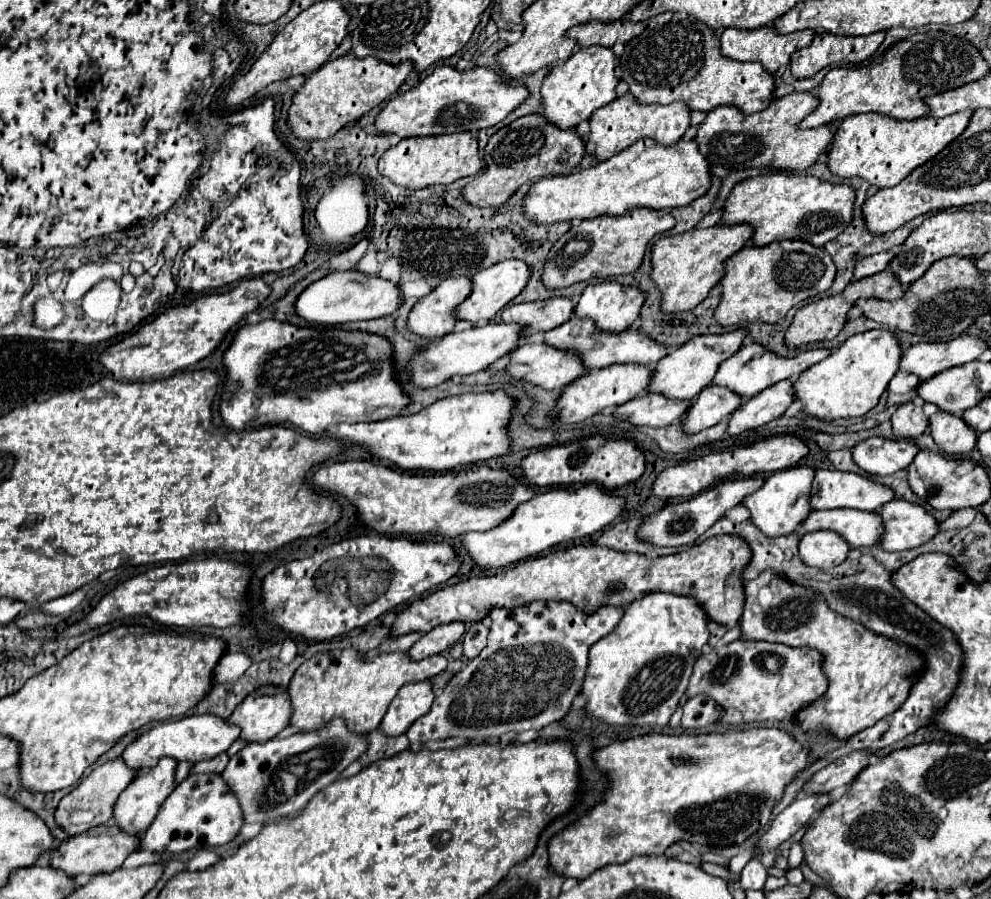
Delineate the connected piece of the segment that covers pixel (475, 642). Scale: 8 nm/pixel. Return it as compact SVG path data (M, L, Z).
M473 623L469 631L463 635L463 653L465 657L473 659L481 653L481 649L487 645L487 633L489 629L483 623Z

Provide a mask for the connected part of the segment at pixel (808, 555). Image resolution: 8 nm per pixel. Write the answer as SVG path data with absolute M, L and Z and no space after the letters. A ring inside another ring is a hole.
M833 531L807 533L799 541L799 557L805 565L817 569L831 569L845 561L849 553L849 543Z

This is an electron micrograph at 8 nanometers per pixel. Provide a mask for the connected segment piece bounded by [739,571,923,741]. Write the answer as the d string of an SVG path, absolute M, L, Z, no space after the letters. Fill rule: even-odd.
M763 571L757 579L743 581L743 591L745 605L739 619L741 639L771 641L789 647L811 647L821 655L821 669L829 687L817 701L813 701L813 705L807 705L797 713L795 723L805 733L827 731L831 737L847 741L861 729L875 725L879 719L891 715L903 705L915 673L919 673L923 665L921 655L913 649L835 615L821 595L789 583L773 571ZM763 591L765 601L761 597Z

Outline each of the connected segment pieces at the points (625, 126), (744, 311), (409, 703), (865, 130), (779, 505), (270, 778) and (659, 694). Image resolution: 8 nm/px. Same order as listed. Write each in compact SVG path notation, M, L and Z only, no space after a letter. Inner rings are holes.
M625 93L625 95L617 97L615 101L607 103L605 107L597 109L591 115L589 125L591 125L591 131L589 131L587 141L595 145L593 157L597 161L607 161L609 157L623 151L625 147L633 145L641 137L649 137L665 147L675 145L689 127L689 109L681 101L675 101L669 105L639 105L631 93Z
M777 241L777 243L769 243L765 247L749 245L725 261L725 275L719 281L723 291L721 291L721 301L715 309L715 319L723 327L729 327L729 325L739 327L739 325L747 325L753 321L777 323L787 315L787 311L791 307L827 291L831 287L833 279L835 279L835 265L833 265L831 257L823 251L823 247L813 247L805 241Z
M429 681L409 683L399 689L399 693L393 697L379 729L381 733L389 737L403 735L415 719L425 715L433 703L433 691Z
M961 111L945 119L919 117L913 121L895 121L877 113L861 113L839 121L833 141L827 147L827 167L837 177L859 177L865 183L885 189L895 187L915 167L935 157L947 143L963 133L973 111Z
M789 467L785 471L773 473L771 477L765 479L763 487L757 489L757 493L751 493L743 499L743 505L751 513L751 523L763 531L769 537L779 537L779 535L789 535L797 529L801 521L811 513L809 507L809 495L813 493L811 481L813 481L815 471L811 467Z
M333 719L325 729L273 737L267 743L249 743L233 755L221 773L231 793L237 797L245 823L265 823L301 811L307 801L333 783L341 771L365 751L365 735L351 733L341 719Z
M657 593L645 595L645 599L637 599L637 603L625 607L623 619L617 623L617 627L609 635L593 643L593 647L589 647L589 667L579 691L579 695L587 699L585 713L591 719L603 721L607 725L665 727L687 689L693 663L701 655L701 649L709 639L707 621L709 619L697 605L697 601L689 597Z

